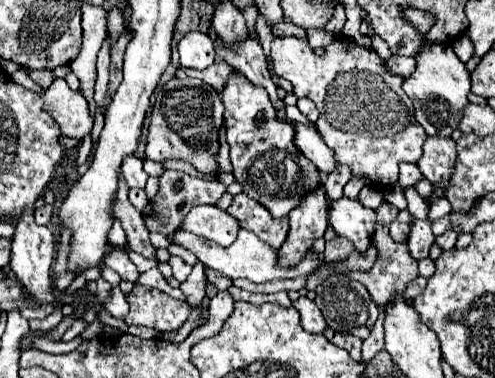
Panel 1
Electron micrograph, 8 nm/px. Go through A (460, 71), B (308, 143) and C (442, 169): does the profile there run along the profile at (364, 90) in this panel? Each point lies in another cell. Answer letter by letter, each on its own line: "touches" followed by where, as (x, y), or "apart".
A: touches (414, 108)
B: touches (326, 145)
C: touches (422, 150)

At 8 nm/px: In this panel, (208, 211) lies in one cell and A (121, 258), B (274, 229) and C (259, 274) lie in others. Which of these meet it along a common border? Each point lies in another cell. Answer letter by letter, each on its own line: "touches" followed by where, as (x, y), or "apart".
A: apart
B: touches (235, 217)
C: touches (209, 238)

